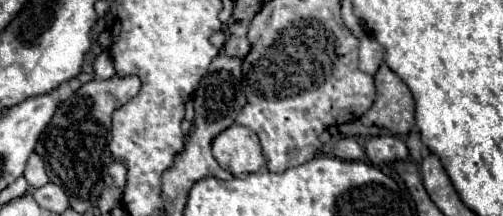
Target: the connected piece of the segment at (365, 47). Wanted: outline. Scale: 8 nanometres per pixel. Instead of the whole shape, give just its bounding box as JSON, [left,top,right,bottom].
[359,37,383,75]

